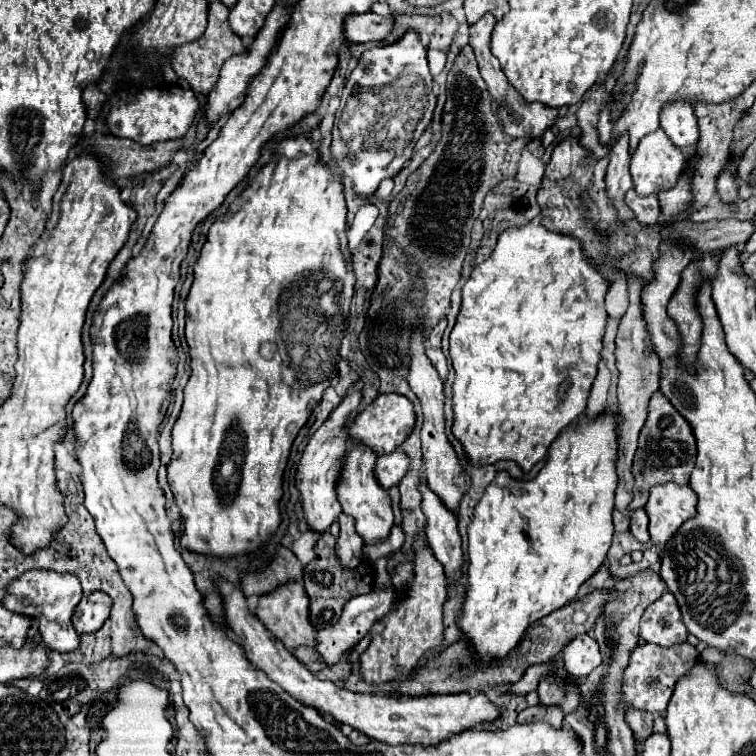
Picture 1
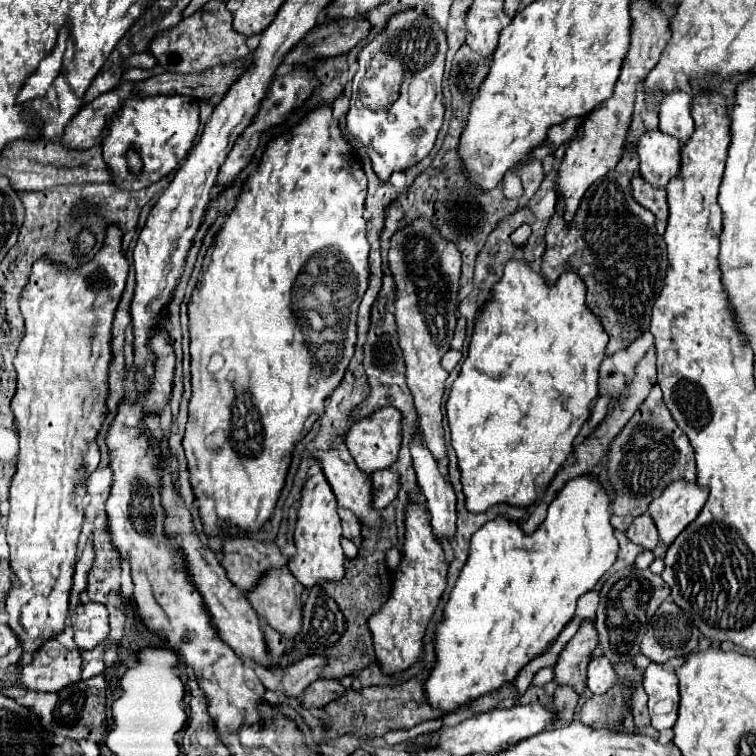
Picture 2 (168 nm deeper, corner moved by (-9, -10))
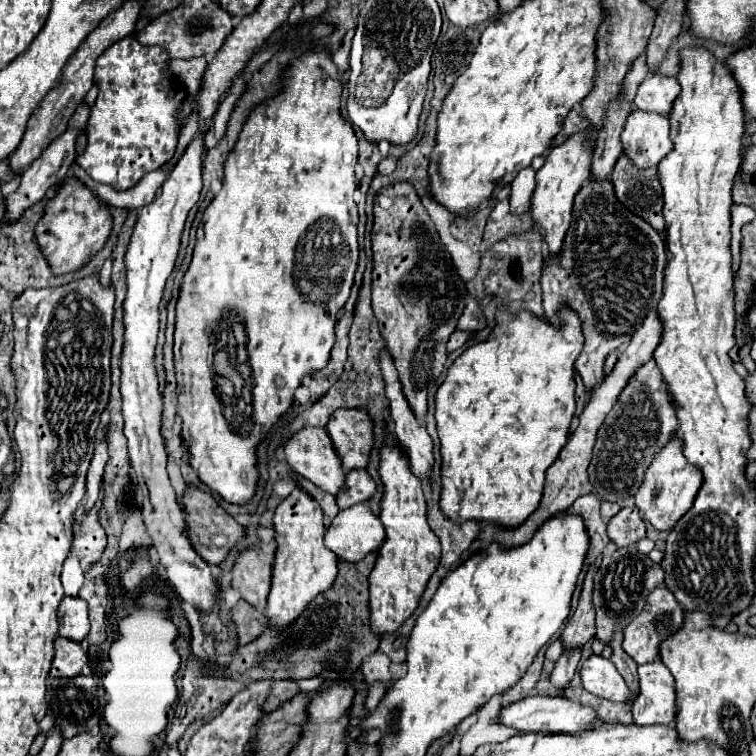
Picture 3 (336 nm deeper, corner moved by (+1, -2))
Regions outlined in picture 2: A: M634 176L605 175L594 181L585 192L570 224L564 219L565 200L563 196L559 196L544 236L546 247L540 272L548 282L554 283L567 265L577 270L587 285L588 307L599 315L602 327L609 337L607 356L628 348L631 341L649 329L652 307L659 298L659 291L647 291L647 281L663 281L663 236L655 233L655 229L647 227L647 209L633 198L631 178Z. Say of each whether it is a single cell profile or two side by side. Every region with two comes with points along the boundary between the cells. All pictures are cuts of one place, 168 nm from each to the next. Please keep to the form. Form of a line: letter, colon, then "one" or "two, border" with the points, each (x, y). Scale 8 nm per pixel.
A: one

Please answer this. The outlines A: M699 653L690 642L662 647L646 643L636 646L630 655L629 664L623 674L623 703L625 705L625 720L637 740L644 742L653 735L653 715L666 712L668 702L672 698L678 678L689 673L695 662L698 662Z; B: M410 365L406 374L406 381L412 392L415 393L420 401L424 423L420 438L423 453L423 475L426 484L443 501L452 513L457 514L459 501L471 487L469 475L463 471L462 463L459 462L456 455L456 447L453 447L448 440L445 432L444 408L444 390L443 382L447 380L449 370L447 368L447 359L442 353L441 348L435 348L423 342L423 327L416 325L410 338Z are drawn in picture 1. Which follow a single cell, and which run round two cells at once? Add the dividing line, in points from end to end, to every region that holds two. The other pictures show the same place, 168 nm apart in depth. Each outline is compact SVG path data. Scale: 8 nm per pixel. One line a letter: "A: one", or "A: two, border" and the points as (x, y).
A: two, border (625, 708), (639, 708), (653, 714)
B: two, border (426, 344), (424, 348), (425, 354), (442, 382)

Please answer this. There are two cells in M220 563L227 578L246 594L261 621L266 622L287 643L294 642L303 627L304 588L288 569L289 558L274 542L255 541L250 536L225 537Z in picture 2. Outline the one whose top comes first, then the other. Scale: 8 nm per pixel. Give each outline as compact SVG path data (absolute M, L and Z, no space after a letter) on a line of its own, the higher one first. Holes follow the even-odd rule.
M250 536L225 537L220 563L227 578L247 594L268 570L288 567L289 558L274 542L255 541Z
M288 567L279 570L268 570L265 576L259 580L259 584L246 594L247 600L256 611L261 621L266 622L277 633L284 637L287 643L294 642L295 636L301 632L303 627L303 597L304 588L296 577L291 574Z

